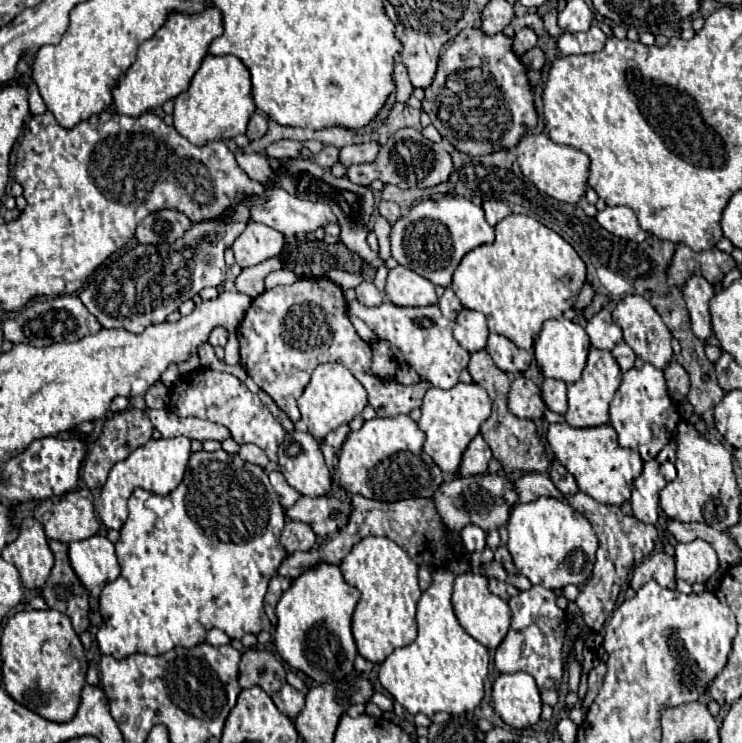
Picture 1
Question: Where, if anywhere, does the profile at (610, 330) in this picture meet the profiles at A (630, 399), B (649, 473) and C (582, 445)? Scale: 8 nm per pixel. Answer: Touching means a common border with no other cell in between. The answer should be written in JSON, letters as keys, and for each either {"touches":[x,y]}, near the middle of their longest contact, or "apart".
{"A":"apart","B":"apart","C":"apart"}

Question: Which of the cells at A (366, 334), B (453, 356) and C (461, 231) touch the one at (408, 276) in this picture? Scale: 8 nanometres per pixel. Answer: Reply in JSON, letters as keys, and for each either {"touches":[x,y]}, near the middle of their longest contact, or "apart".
{"A":"apart","B":{"touches":[409,306]},"C":{"touches":[417,273]}}

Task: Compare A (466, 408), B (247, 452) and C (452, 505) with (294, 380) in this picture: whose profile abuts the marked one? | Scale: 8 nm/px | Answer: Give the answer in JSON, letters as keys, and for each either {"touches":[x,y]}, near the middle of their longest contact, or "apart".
{"A":{"touches":[423,396]},"B":"apart","C":"apart"}

